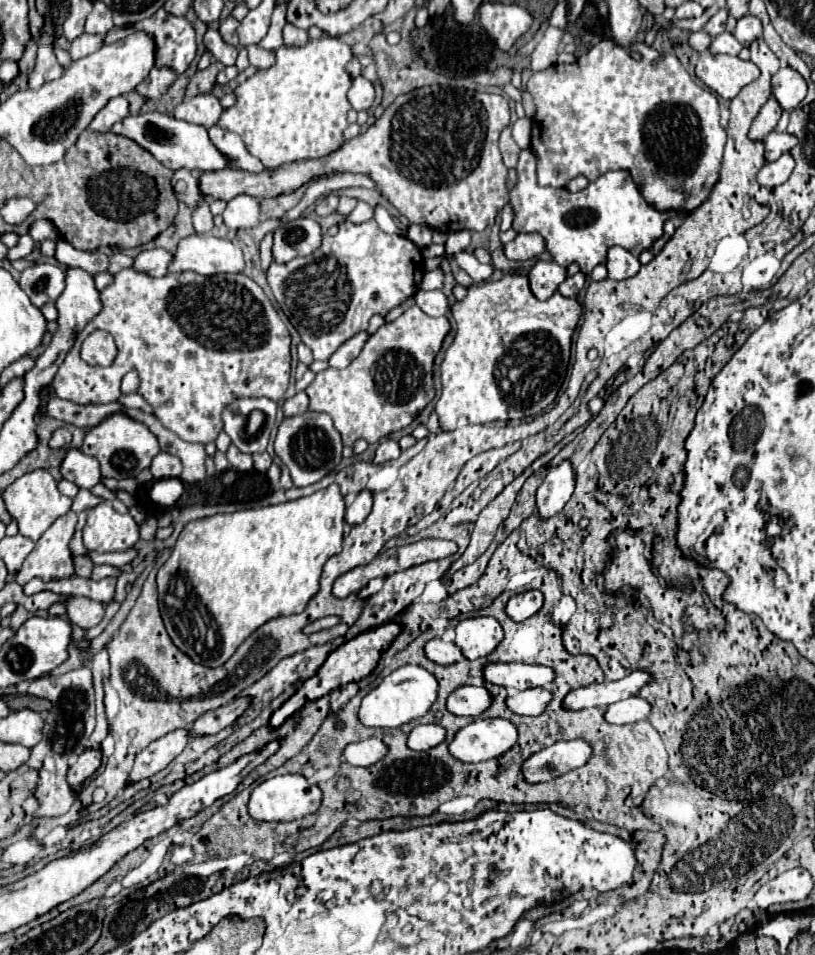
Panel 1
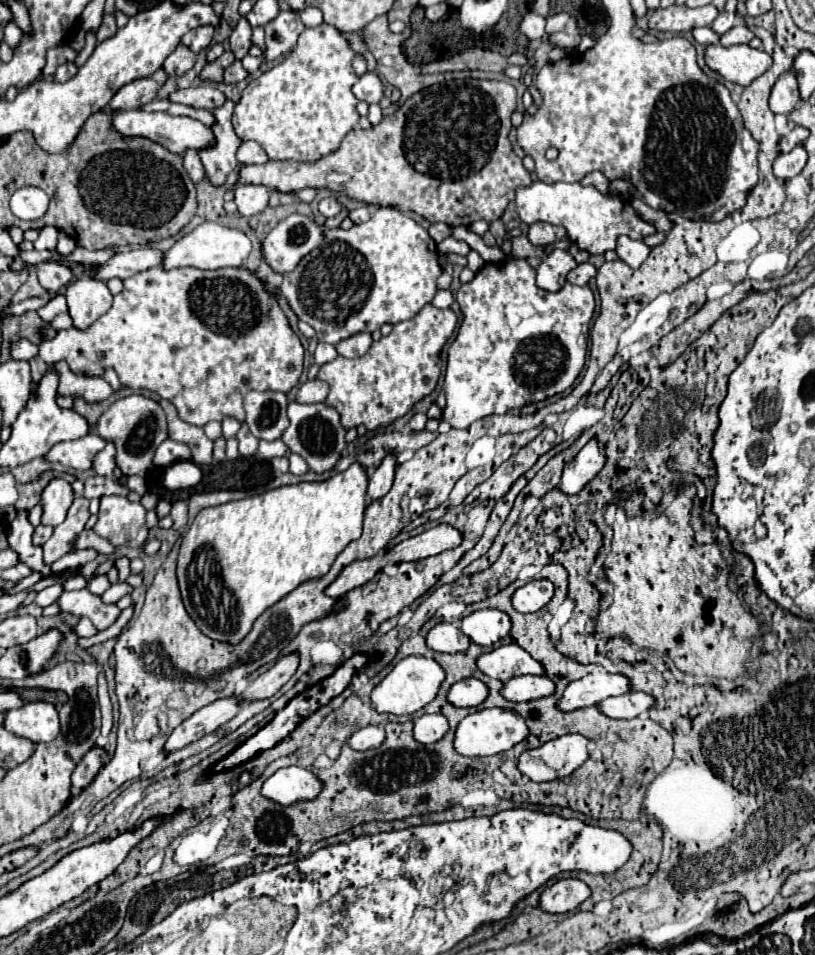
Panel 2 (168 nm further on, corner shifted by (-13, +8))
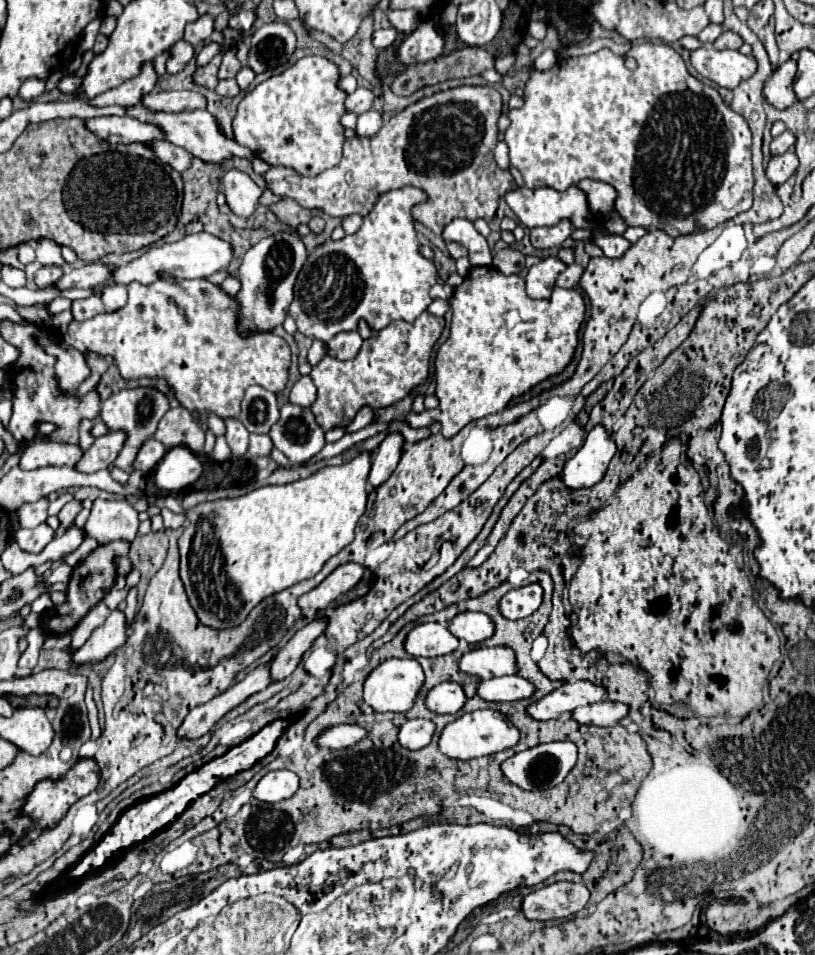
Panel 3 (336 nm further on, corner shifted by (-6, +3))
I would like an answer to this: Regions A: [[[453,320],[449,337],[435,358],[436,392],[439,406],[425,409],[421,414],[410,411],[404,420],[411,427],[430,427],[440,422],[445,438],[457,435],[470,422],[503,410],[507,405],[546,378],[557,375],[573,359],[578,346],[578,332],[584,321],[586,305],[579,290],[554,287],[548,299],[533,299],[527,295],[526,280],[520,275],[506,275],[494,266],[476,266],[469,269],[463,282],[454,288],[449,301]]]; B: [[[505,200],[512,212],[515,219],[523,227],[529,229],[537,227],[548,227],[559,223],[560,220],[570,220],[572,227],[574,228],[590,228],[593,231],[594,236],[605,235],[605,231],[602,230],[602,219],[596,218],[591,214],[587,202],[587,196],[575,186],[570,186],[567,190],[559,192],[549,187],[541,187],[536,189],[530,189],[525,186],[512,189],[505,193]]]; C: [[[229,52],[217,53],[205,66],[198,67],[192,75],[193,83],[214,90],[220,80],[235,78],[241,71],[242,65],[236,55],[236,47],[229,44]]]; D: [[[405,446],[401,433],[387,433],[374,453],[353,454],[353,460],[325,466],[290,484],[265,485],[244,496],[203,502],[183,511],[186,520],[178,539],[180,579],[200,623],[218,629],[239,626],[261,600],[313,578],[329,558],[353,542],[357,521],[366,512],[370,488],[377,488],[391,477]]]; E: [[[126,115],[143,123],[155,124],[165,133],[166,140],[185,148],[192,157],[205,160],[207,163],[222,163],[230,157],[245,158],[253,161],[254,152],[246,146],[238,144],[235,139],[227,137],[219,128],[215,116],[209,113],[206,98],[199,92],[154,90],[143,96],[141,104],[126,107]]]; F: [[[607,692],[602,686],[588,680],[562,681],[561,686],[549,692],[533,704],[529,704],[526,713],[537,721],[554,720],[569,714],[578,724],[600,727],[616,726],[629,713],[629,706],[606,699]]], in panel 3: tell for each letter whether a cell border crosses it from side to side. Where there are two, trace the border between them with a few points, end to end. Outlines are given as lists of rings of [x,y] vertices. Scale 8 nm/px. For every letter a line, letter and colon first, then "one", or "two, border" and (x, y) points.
A: one
B: one
C: two, border (222, 52), (216, 74), (219, 81)
D: two, border (372, 453), (370, 470), (367, 476), (369, 488)
E: two, border (141, 103), (148, 109), (167, 112), (206, 108)
F: two, border (605, 699), (578, 706), (568, 713)

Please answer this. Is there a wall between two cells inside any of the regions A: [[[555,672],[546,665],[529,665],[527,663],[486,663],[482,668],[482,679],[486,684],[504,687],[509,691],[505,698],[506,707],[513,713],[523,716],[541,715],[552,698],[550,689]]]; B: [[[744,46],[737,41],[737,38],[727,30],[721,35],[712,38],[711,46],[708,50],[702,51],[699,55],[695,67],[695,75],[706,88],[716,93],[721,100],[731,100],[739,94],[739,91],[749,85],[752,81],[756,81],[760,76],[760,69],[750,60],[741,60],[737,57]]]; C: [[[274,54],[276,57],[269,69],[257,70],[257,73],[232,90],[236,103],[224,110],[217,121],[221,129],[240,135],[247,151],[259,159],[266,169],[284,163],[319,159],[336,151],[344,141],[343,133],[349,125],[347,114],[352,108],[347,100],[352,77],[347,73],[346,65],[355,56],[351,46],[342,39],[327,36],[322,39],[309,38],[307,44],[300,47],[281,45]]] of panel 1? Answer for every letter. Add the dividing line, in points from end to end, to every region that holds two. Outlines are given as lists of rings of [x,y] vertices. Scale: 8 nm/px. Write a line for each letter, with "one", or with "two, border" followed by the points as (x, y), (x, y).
A: two, border (549, 689), (543, 686), (535, 686), (509, 691)
B: two, border (707, 50), (713, 53), (733, 54), (736, 56)
C: one

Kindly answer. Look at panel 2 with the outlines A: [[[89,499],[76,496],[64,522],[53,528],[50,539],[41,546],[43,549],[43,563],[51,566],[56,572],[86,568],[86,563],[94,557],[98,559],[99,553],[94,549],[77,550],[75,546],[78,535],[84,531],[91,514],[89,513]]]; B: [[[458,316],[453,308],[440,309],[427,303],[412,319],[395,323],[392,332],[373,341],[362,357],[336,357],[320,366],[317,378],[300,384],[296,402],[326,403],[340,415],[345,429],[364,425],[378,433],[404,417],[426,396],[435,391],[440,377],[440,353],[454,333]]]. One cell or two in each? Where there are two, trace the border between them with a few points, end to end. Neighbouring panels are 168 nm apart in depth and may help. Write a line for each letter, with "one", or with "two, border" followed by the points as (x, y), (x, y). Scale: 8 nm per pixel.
A: two, border (76, 551), (64, 554), (50, 565)
B: two, border (316, 378), (323, 380), (328, 385), (328, 391), (323, 401)

